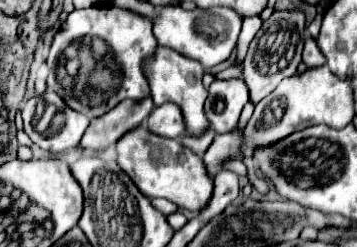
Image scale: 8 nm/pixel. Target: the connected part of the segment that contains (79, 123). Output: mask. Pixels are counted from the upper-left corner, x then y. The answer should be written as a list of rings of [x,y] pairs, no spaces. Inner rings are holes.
[[[64,107],[64,125],[58,133],[50,135],[50,137],[42,137],[42,135],[32,135],[30,131],[30,139],[46,149],[46,151],[52,151],[52,153],[62,153],[66,149],[74,149],[78,145],[78,141],[82,139],[82,133],[86,131],[90,119],[82,113],[76,113],[76,111],[70,111],[70,107]]]

